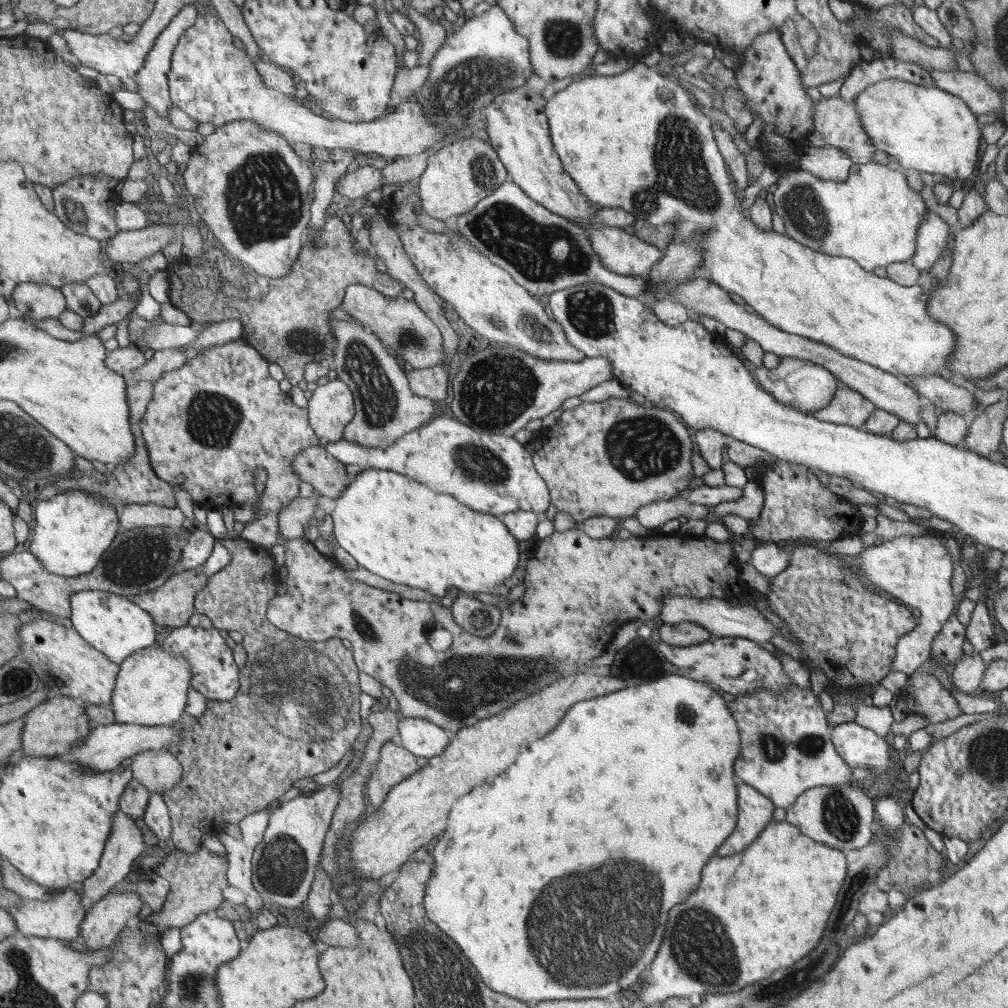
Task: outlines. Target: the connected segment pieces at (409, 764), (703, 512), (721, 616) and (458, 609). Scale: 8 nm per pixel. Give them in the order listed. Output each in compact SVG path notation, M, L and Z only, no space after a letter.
M384 743L382 758L367 782L366 798L370 808L378 808L387 799L392 787L424 768L429 759L416 756L402 746Z
M674 497L666 501L645 504L633 517L638 520L640 526L658 528L667 521L678 519L684 515L688 515L691 519L710 520L714 516L708 507L703 504L692 503L682 497Z
M664 596L659 617L668 624L678 624L679 622L700 624L709 630L713 637L742 637L758 644L770 642L771 638L776 638L778 632L781 632L780 627L772 624L758 608L749 604L736 606L727 598L700 600L690 596Z
M460 595L451 606L456 624L477 637L490 638L502 622L498 607L483 603L470 595Z

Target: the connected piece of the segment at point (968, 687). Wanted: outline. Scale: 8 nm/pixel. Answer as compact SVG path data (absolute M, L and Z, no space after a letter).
M975 650L972 655L963 653L959 660L949 669L951 672L950 681L961 692L975 694L980 687L986 669L986 663L980 657L978 650Z

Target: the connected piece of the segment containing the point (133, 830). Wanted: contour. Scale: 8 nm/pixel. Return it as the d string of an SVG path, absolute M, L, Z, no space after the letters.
M121 810L115 814L111 838L107 840L106 850L103 851L102 862L99 863L99 867L95 870L94 874L83 881L81 896L86 912L93 903L97 903L102 899L111 888L114 888L119 882L124 881L124 878L130 874L130 868L132 868L134 860L140 854L145 853L144 838L140 829L136 827L135 821Z

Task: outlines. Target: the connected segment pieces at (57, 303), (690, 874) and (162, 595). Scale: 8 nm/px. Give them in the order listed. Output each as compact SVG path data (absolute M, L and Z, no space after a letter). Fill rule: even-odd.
M18 283L12 292L13 302L22 320L36 323L59 317L67 308L67 299L59 288L44 283Z
M670 675L633 687L623 686L616 692L576 703L563 718L564 724L560 724L552 736L544 736L544 740L536 740L532 748L526 748L524 756L520 756L512 768L507 768L508 772L494 777L488 786L484 784L476 788L476 792L461 796L459 802L451 808L446 830L441 831L433 844L435 874L428 881L424 895L427 915L432 924L438 924L446 936L464 948L464 956L478 968L488 988L531 1005L543 1001L622 997L622 992L626 993L628 988L636 988L636 984L641 984L640 980L648 976L646 972L650 968L650 962L656 958L656 952L662 944L662 932L668 922L670 908L684 902L696 890L700 884L702 868L733 833L739 818L739 781L735 776L735 761L743 750L742 740L727 701L710 682ZM582 924L592 924L592 934ZM598 928L612 930L598 938Z
M198 569L181 570L163 587L130 600L151 613L157 626L178 628L188 625L190 616L197 612L198 593L208 585L209 577Z

